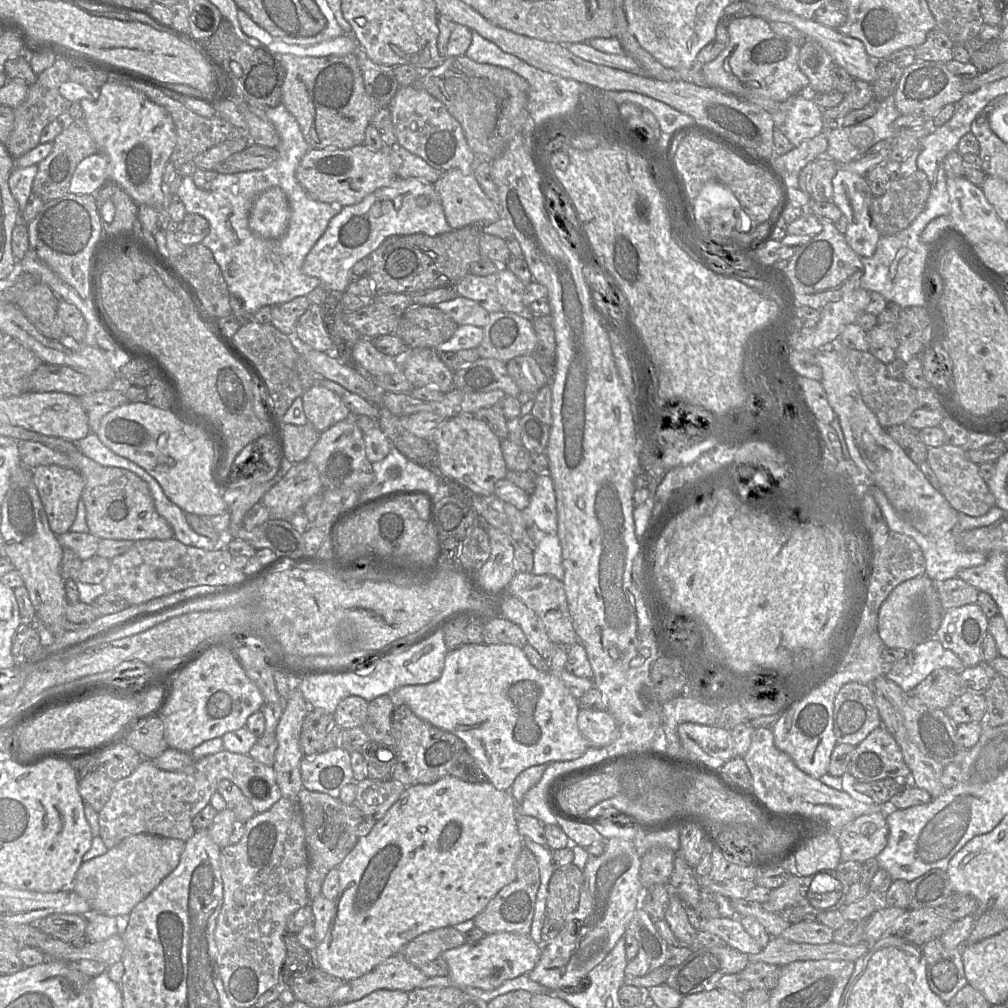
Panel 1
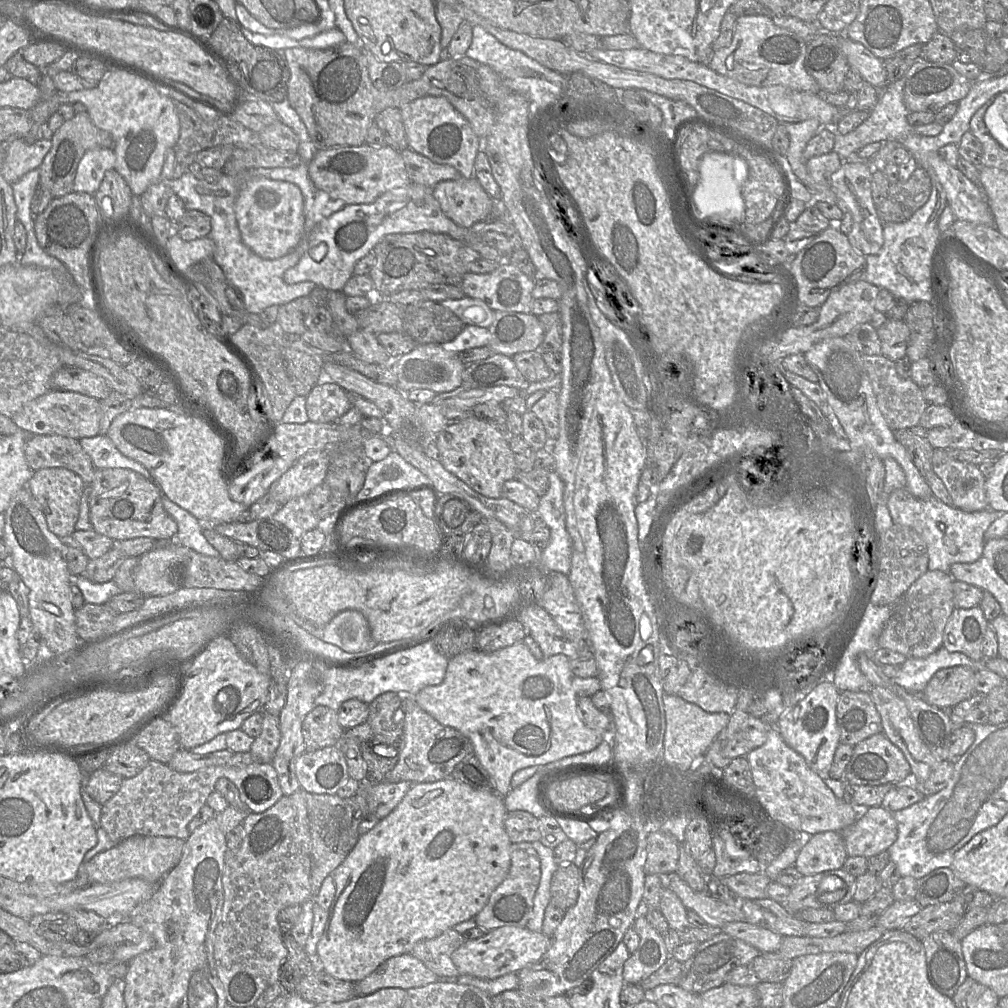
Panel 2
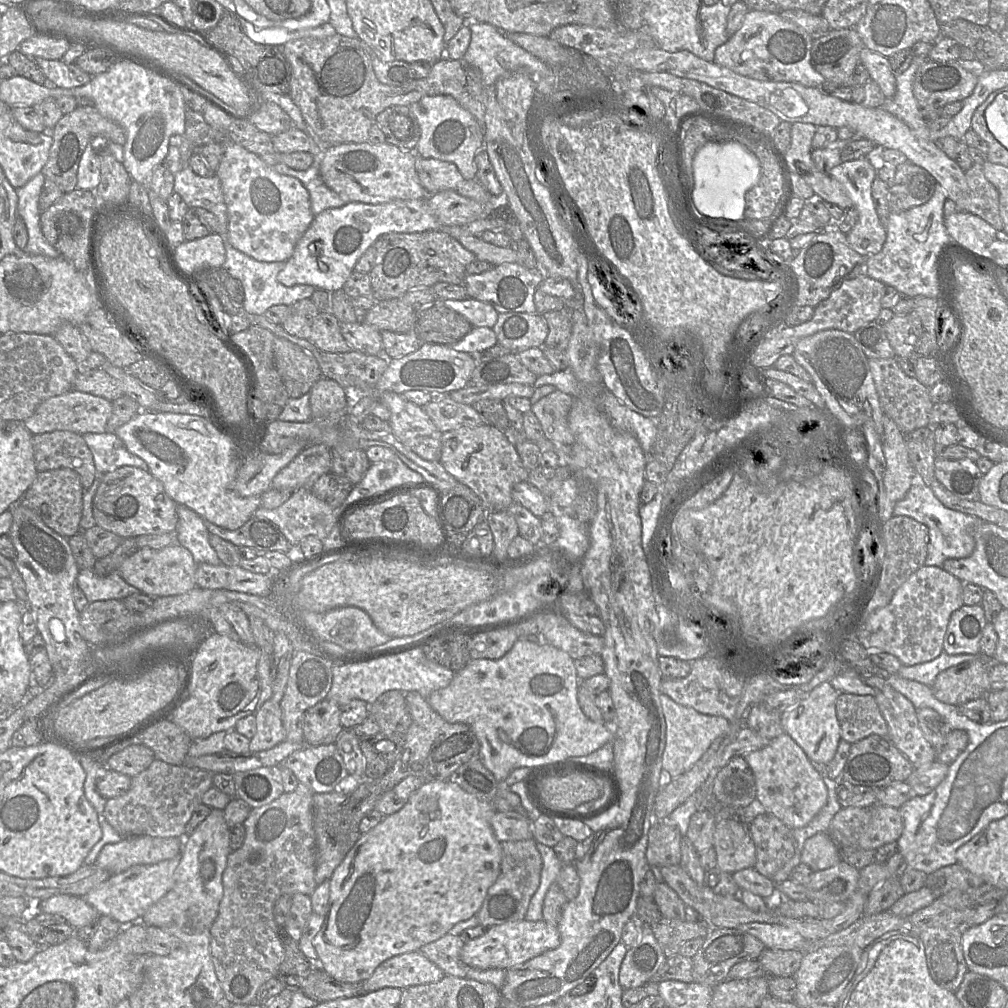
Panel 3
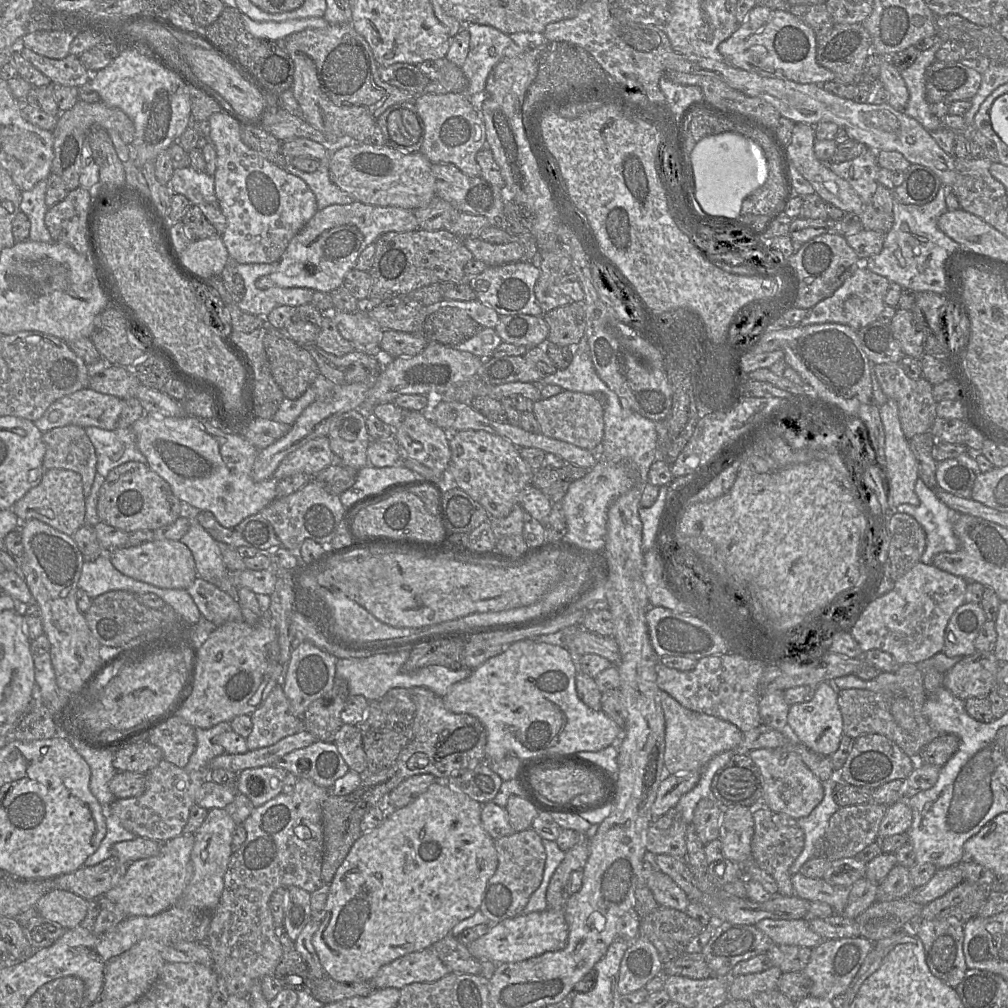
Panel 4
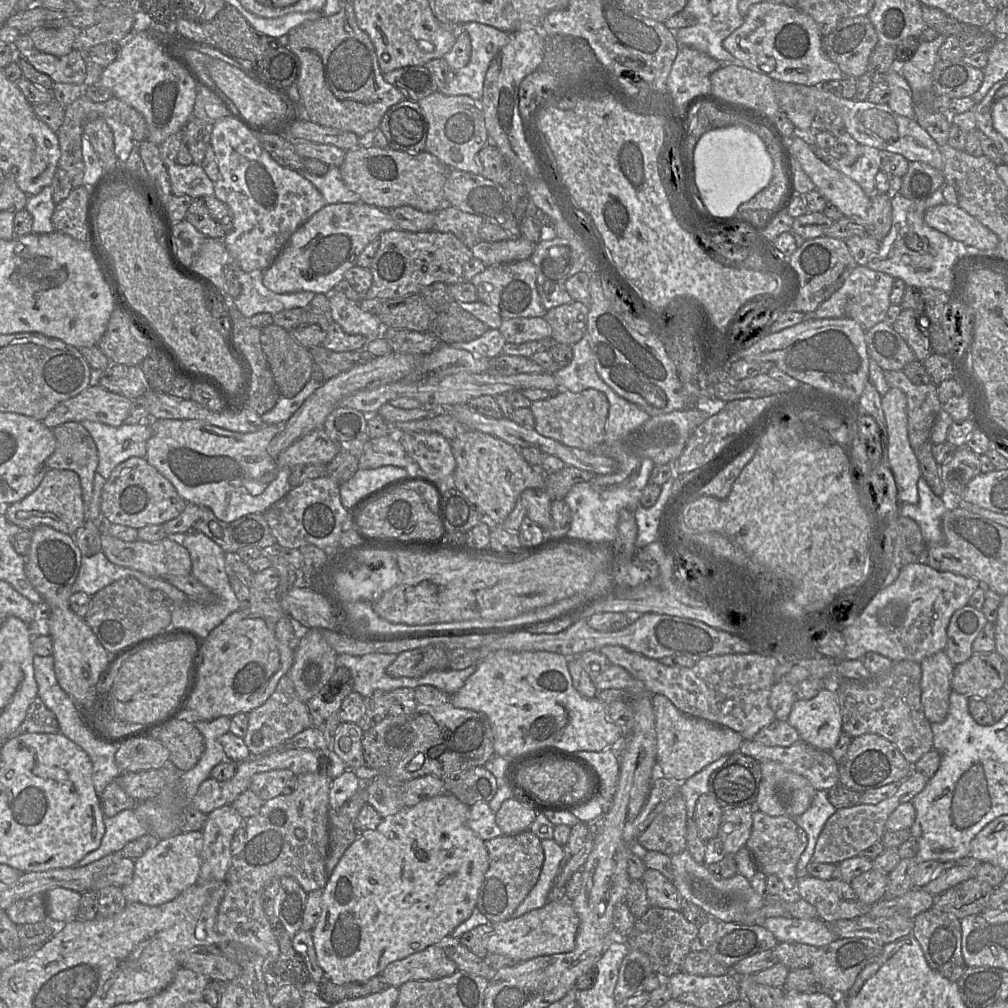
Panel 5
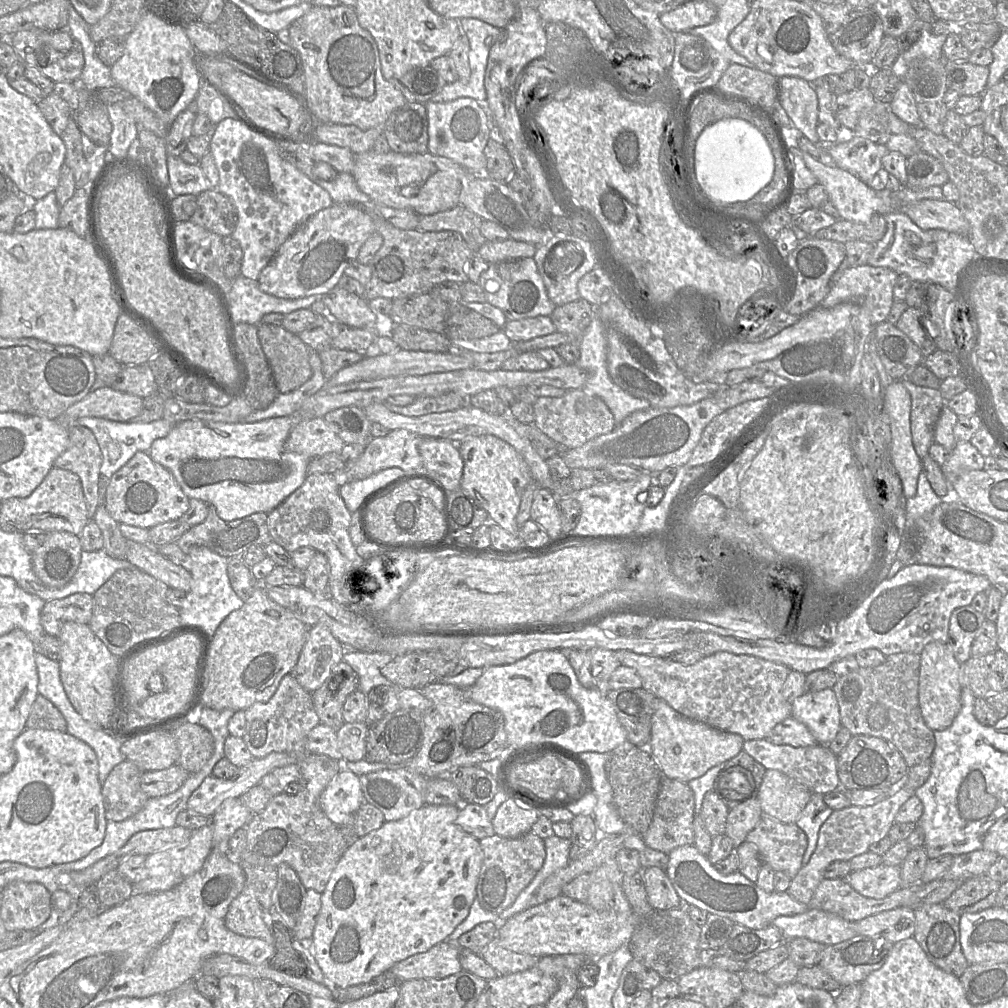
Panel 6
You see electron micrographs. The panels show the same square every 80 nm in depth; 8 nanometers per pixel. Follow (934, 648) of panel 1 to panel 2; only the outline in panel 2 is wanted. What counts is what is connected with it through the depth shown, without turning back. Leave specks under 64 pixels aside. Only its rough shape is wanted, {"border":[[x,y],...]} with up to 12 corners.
{"border":[[942,646],[925,658],[907,658],[892,680],[922,697],[937,671],[985,669]]}

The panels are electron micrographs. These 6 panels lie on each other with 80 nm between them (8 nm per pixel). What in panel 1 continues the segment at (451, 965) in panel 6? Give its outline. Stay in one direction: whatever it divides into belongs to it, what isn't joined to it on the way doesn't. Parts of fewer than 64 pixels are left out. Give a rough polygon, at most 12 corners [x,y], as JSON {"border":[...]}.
{"border":[[399,954],[345,982],[332,1004],[376,990],[411,992],[428,977]]}

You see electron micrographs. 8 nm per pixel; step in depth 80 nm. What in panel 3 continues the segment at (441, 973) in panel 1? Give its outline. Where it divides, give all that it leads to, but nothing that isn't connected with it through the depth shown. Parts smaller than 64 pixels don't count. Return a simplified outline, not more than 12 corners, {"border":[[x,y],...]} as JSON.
{"border":[[448,933],[419,951],[446,975],[465,978],[460,935]]}

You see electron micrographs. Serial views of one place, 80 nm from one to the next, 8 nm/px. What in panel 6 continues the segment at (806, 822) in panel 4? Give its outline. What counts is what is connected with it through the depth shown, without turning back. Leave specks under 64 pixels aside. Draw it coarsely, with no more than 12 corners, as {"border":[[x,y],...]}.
{"border":[[813,793],[795,822],[807,836],[802,866],[817,846],[820,828],[833,812]]}

